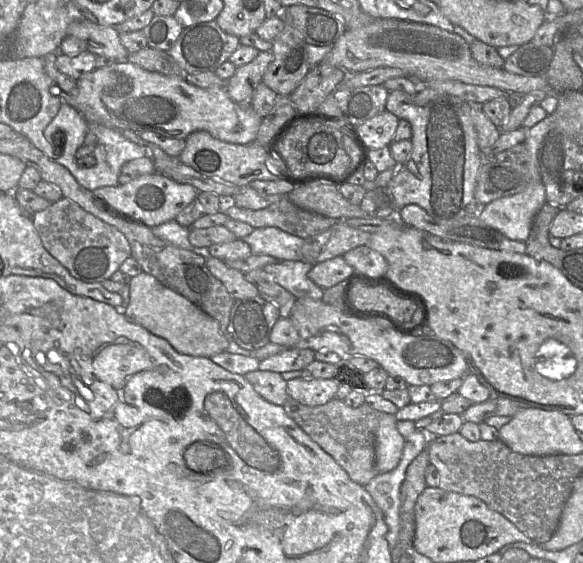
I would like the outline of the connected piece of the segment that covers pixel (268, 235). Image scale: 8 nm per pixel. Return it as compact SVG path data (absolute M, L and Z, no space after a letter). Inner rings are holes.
M256 228L242 240L249 245L252 254L269 255L278 261L302 261L301 248L304 239L278 228Z

